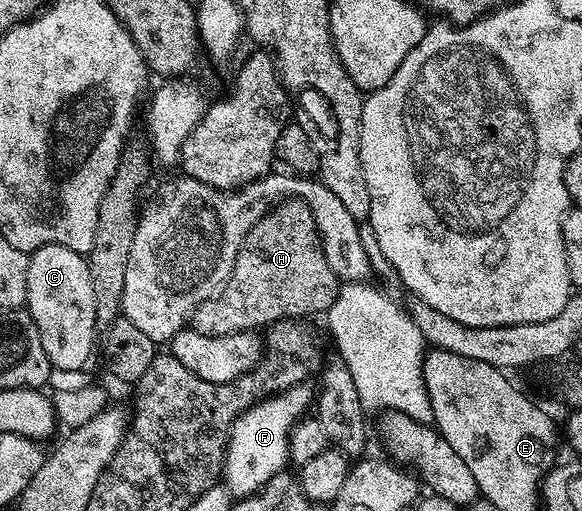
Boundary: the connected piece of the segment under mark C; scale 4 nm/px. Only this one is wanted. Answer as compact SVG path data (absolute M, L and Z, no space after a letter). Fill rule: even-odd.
M44 245L30 253L25 305L39 331L39 339L43 339L43 351L47 351L50 366L54 370L62 369L65 373L83 368L93 353L93 340L96 337L98 340L99 337L96 329L95 294L91 287L91 273L86 258L62 245Z

